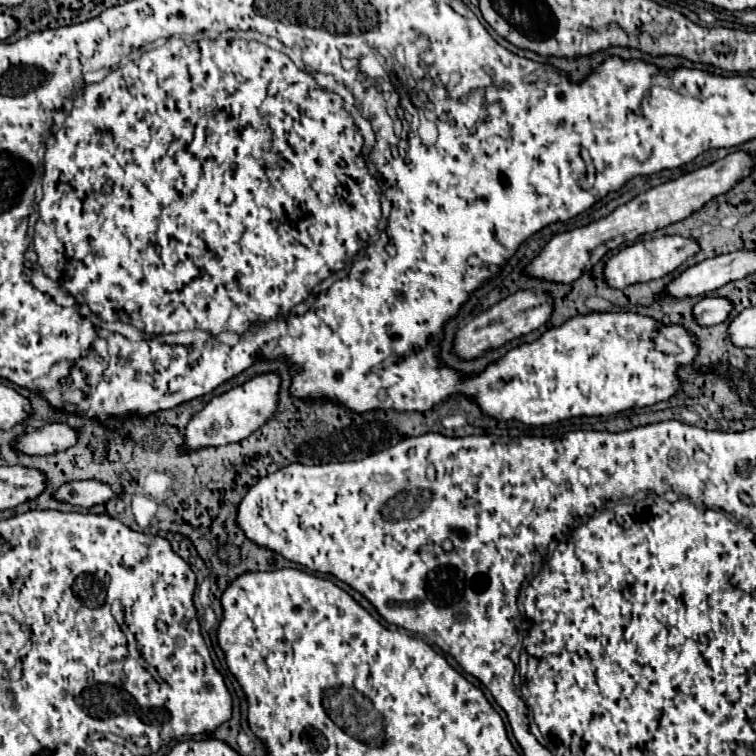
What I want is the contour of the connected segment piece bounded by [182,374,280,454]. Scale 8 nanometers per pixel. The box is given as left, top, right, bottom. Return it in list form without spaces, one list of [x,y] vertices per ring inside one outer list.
[[[262,374],[246,384],[232,388],[226,394],[214,396],[198,414],[192,416],[192,420],[184,428],[184,454],[192,454],[200,448],[208,446],[224,446],[232,442],[240,442],[248,438],[252,432],[256,432],[266,420],[272,418],[276,412],[276,396],[278,396],[280,378],[276,374]]]

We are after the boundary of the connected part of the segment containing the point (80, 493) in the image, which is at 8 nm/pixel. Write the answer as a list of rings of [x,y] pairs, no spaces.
[[[98,480],[68,482],[66,486],[60,486],[54,492],[54,500],[68,502],[68,504],[82,506],[82,508],[90,508],[94,504],[104,504],[114,496],[116,496],[116,490],[112,490],[108,484],[102,484]]]

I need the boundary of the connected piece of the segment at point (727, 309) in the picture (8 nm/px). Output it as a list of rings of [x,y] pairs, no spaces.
[[[704,296],[696,306],[694,306],[694,316],[702,326],[712,326],[712,324],[722,324],[728,320],[734,304],[732,300],[724,296]]]

